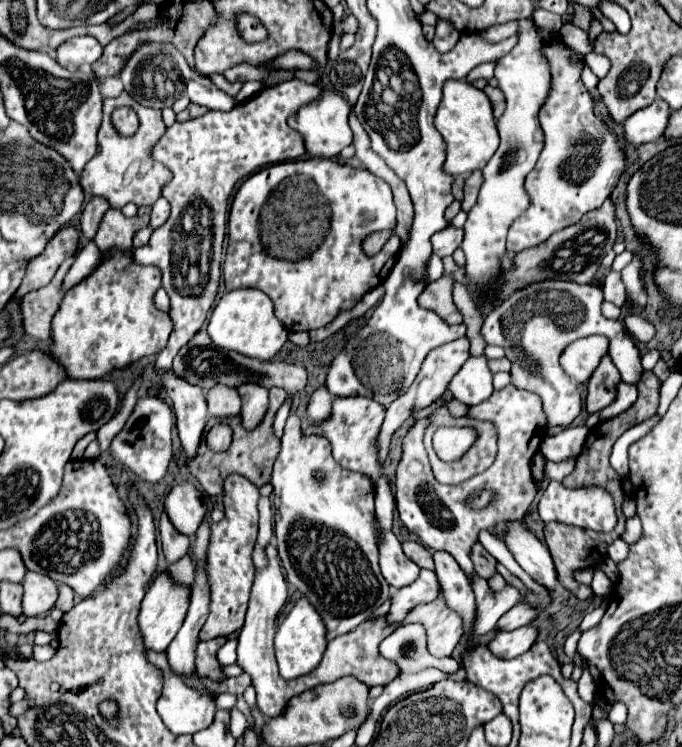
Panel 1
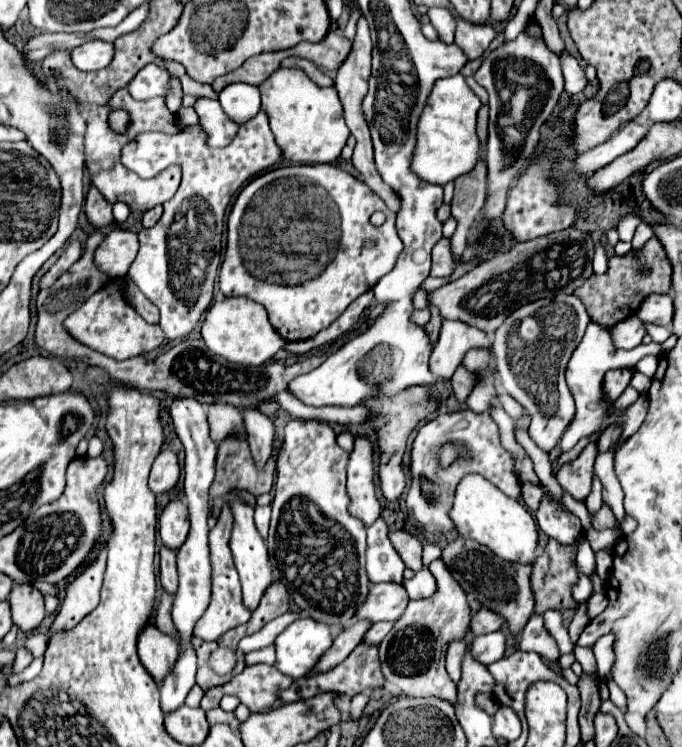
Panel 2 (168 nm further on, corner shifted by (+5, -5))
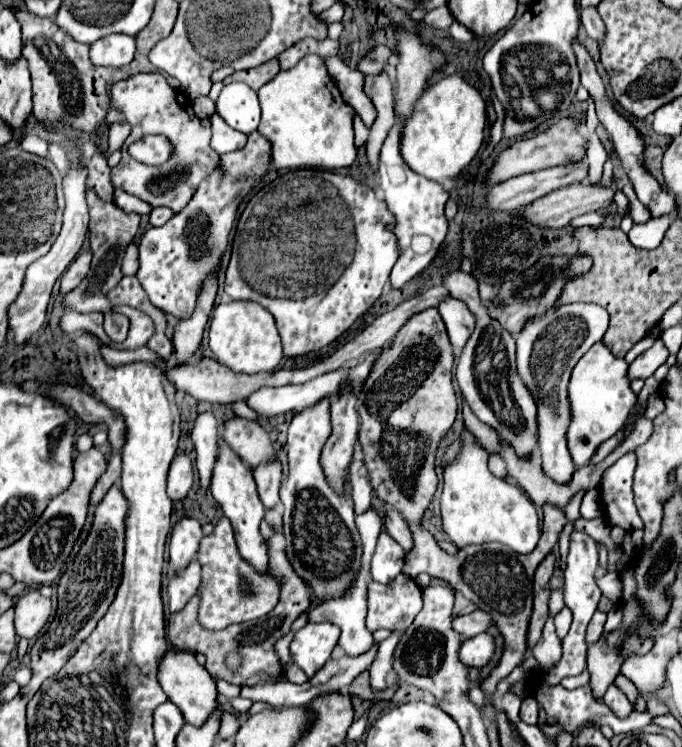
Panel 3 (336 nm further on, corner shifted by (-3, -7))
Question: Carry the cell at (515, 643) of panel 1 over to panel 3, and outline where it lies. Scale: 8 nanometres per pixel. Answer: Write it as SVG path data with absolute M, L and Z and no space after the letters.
M490 633L476 635L464 641L464 647L460 649L460 659L466 663L466 667L484 667L492 659L496 651L496 641Z

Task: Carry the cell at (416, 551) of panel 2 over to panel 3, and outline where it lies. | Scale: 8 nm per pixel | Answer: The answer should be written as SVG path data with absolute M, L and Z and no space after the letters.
M388 509L386 511L386 531L390 533L390 537L400 543L400 547L404 551L410 551L414 547L414 539L412 539L412 531L408 527L408 523L394 511L394 509Z

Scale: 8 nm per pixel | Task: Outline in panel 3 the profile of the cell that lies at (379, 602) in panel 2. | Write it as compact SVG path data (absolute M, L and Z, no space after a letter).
M398 575L392 583L368 585L368 615L366 627L376 629L396 629L404 631L412 625L412 619L422 607L422 589L408 577Z

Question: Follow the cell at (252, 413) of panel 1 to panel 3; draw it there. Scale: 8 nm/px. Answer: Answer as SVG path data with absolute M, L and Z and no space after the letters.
M280 459L258 465L256 471L254 471L254 479L256 479L258 493L260 493L260 499L262 499L264 507L276 507L278 501L280 501L278 489L280 489L280 481L282 481Z

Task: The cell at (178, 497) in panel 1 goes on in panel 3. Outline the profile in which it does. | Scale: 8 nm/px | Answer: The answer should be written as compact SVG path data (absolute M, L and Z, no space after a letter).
M182 517L170 535L170 569L180 571L184 569L198 553L198 545L202 539L200 523L192 517Z

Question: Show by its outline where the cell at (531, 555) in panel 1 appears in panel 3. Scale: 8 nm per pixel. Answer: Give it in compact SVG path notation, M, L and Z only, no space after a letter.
M464 429L464 451L460 451L460 461L456 461L448 471L444 473L444 493L442 493L442 523L444 531L448 533L450 541L454 541L458 547L464 547L468 543L490 543L498 541L508 545L516 553L530 553L540 535L540 521L538 511L534 503L528 499L528 495L506 483L504 479L496 479L488 471L488 453L486 449L476 443L476 439Z

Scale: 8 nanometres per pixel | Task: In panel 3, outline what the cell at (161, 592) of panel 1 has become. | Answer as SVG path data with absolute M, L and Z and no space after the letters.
M166 651L158 659L158 683L162 691L168 695L168 699L180 707L180 711L184 713L184 719L192 725L204 723L208 711L216 709L216 683L188 651Z

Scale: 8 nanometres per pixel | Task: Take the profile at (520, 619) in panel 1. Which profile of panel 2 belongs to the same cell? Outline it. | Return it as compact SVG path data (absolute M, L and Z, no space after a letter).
M480 609L470 619L470 633L472 635L484 635L484 633L498 631L502 625L504 625L504 619L498 613L492 613L488 609Z

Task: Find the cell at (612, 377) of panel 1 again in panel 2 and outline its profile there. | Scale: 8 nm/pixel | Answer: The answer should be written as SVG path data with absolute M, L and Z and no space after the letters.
M632 367L608 371L604 377L604 395L608 395L608 401L616 401L620 393L630 385L630 379L634 375Z

